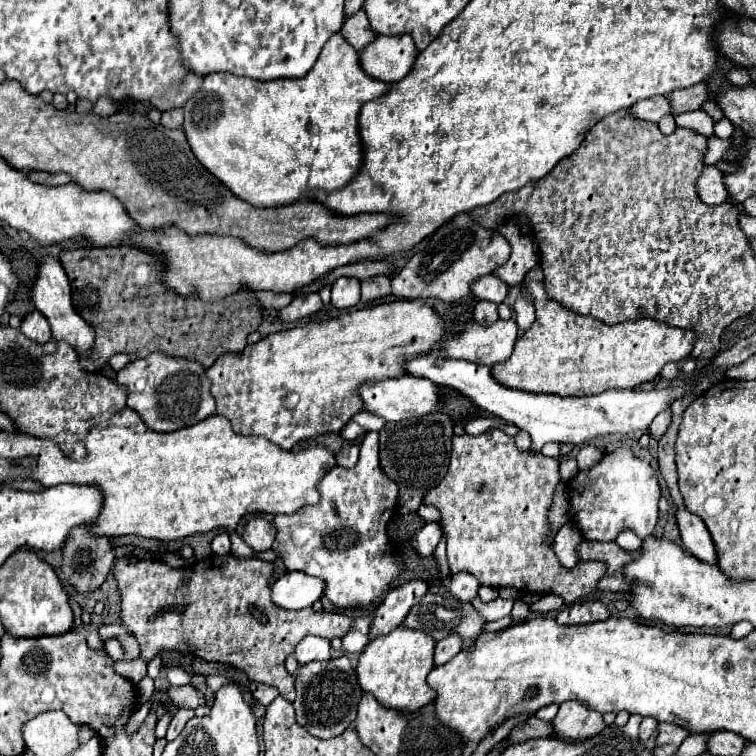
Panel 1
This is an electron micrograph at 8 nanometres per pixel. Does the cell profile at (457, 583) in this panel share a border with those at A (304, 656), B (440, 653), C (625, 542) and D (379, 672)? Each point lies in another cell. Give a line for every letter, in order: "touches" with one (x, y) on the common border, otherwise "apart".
A: apart
B: apart
C: apart
D: apart

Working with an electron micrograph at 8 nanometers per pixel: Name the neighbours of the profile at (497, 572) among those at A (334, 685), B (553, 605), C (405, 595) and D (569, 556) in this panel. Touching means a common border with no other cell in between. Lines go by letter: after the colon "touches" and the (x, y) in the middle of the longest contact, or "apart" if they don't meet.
A: apart
B: touches (555, 595)
C: apart
D: touches (557, 557)

